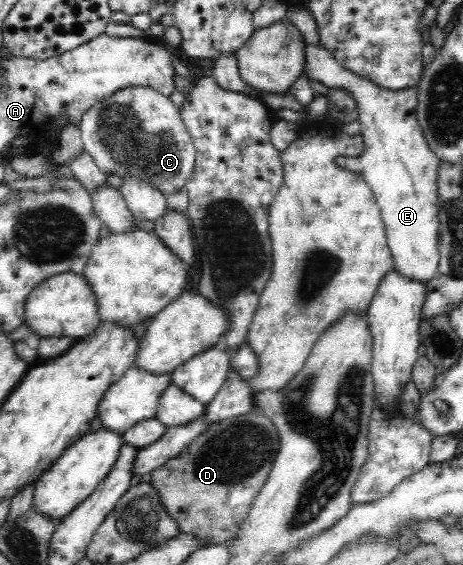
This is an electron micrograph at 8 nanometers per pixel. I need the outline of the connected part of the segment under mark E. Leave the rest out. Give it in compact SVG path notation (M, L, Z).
M305 42L305 70L304 74L309 82L319 81L328 89L345 89L355 99L360 122L360 133L363 136L364 149L357 156L339 156L337 164L351 172L359 174L372 189L376 199L382 221L386 230L386 239L392 254L394 270L410 282L420 282L426 286L439 273L439 219L438 219L438 170L441 161L427 146L422 128L416 117L417 88L407 87L403 90L389 90L377 86L351 70L343 69L336 58L321 46Z

